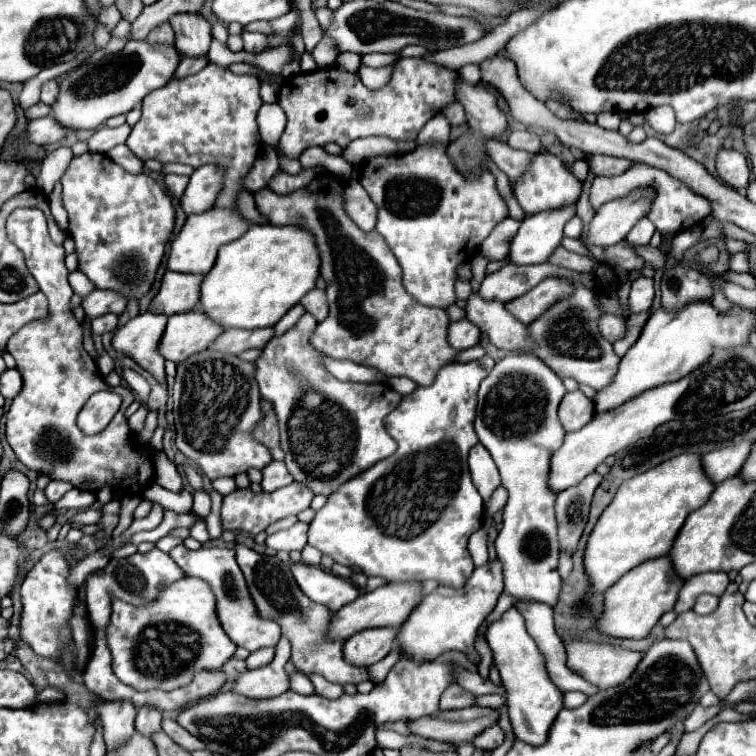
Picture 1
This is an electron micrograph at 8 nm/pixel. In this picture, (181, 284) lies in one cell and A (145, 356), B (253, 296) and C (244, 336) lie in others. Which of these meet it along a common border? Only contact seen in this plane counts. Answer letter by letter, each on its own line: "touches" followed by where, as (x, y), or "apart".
A: touches (158, 313)
B: touches (200, 292)
C: apart

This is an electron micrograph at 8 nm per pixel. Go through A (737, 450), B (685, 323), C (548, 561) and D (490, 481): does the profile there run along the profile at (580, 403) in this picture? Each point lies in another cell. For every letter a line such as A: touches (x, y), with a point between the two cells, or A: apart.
A: apart
B: touches (593, 405)
C: touches (557, 413)
D: apart

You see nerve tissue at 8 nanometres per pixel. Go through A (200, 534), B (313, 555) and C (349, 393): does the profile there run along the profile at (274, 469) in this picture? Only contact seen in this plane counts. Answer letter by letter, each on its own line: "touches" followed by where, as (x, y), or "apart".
A: apart
B: apart
C: touches (288, 470)

